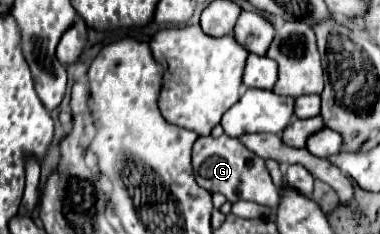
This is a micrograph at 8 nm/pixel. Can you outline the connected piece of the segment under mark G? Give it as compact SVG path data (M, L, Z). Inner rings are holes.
M225 134L219 138L201 136L193 144L193 172L201 188L205 188L211 194L221 192L229 202L251 200L269 208L275 208L279 202L279 190L265 168L265 160L249 152L237 138Z

